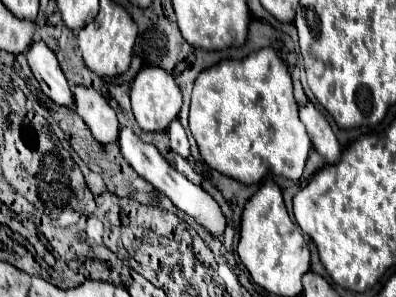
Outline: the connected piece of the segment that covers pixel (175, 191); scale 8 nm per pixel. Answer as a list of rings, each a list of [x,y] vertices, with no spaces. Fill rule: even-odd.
[[[122,129],[120,131],[120,137],[118,137],[118,145],[120,145],[120,151],[124,155],[124,159],[130,163],[130,167],[140,175],[144,177],[146,181],[150,181],[158,191],[162,191],[180,211],[184,211],[188,217],[192,217],[194,221],[198,221],[206,233],[210,233],[212,237],[220,237],[226,229],[226,217],[222,215],[220,211],[220,205],[198,185],[190,183],[182,173],[178,173],[166,159],[164,155],[150,143],[144,143],[138,135],[134,135],[130,129]]]

